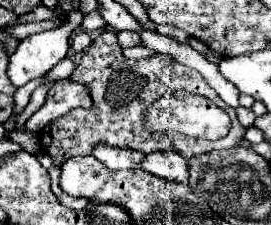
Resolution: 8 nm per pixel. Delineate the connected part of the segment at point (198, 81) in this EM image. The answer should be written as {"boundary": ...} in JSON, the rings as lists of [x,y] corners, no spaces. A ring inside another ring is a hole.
{"boundary":[[[99,34],[91,42],[91,46],[81,56],[81,62],[73,70],[71,80],[75,80],[77,84],[83,84],[89,90],[93,102],[101,102],[101,104],[93,104],[91,110],[75,108],[69,114],[61,116],[61,118],[93,116],[93,120],[89,118],[85,124],[81,124],[81,128],[77,128],[77,124],[67,124],[69,120],[53,120],[41,132],[41,148],[55,160],[55,166],[61,166],[67,158],[73,158],[73,156],[91,154],[93,148],[99,143],[117,146],[117,148],[141,150],[145,154],[171,150],[172,139],[166,133],[147,132],[141,126],[141,122],[143,122],[143,112],[145,112],[147,104],[151,104],[159,96],[165,96],[165,94],[177,92],[177,90],[209,98],[230,115],[232,124],[235,122],[235,132],[231,132],[229,140],[237,142],[239,138],[243,138],[243,128],[241,128],[235,110],[219,98],[199,72],[179,64],[173,56],[167,56],[167,54],[153,54],[151,58],[143,58],[143,60],[127,60],[117,44],[115,34]]]}

